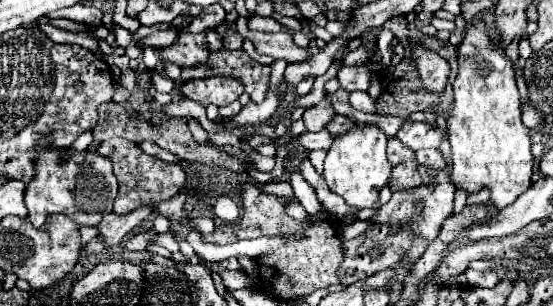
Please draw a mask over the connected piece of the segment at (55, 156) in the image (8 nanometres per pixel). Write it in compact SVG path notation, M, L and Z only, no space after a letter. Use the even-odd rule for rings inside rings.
M44 140L36 152L36 178L26 186L28 220L34 224L34 228L42 228L46 218L54 212L68 216L78 226L98 226L100 220L112 212L114 198L118 194L118 182L112 174L112 164L108 158L86 150L76 154L68 154L64 148L46 150ZM64 154L68 156L66 162L62 162Z

